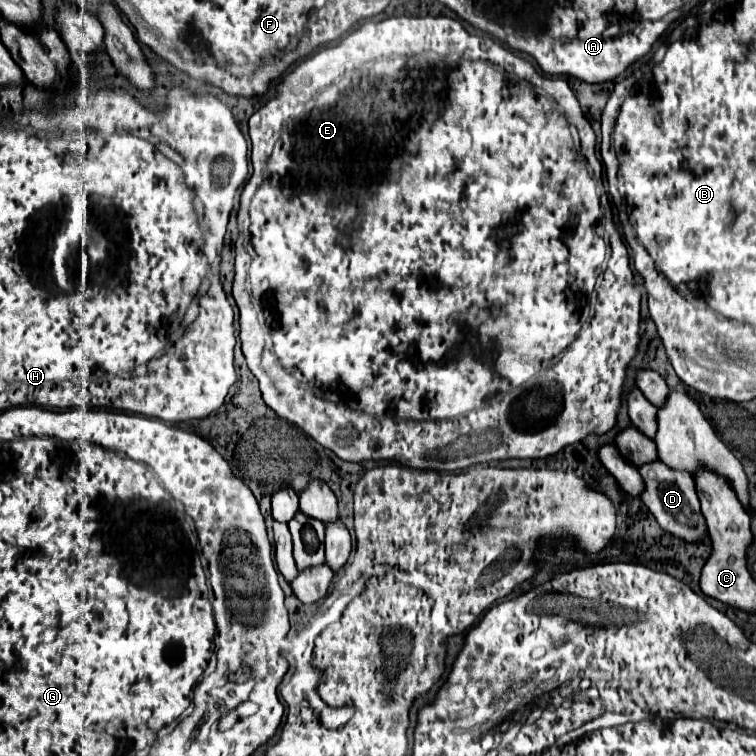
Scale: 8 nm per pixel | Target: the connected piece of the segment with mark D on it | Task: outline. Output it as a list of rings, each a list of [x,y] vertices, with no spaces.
[[[661,460],[639,466],[637,472],[641,474],[645,484],[645,490],[641,492],[641,500],[655,516],[659,526],[687,542],[697,542],[699,536],[705,532],[705,518],[699,510],[699,498],[695,494],[695,482],[691,474],[687,470],[673,470],[671,466],[665,466],[665,462]]]

